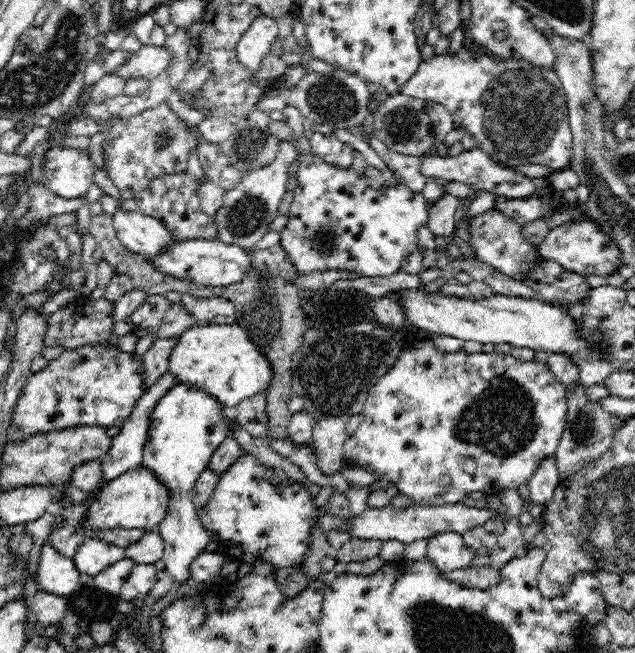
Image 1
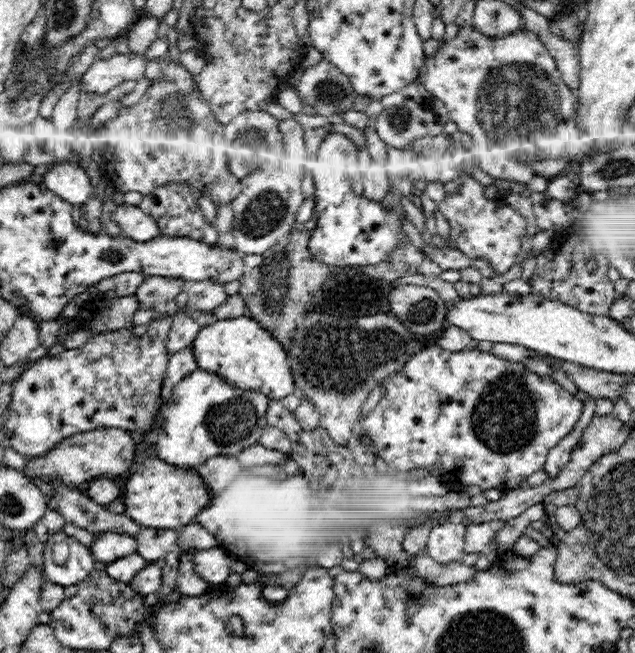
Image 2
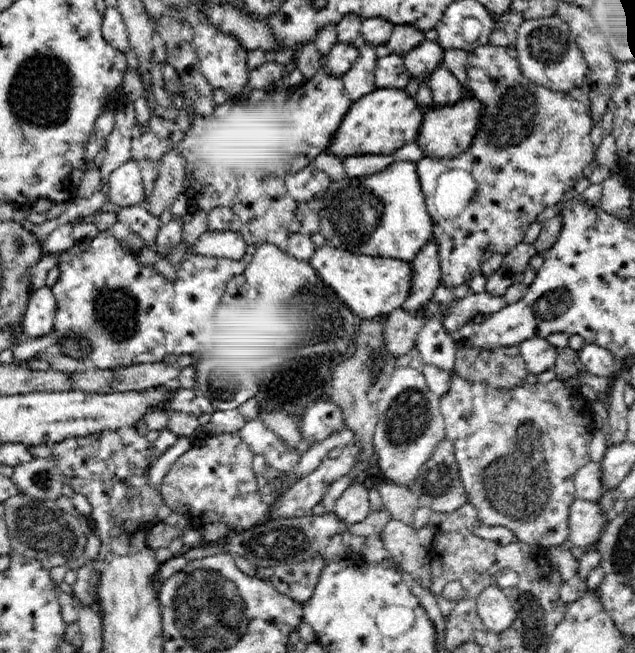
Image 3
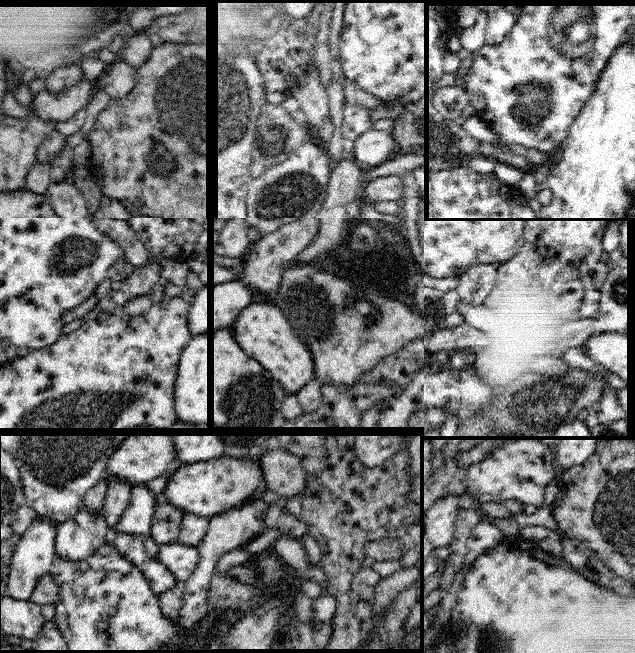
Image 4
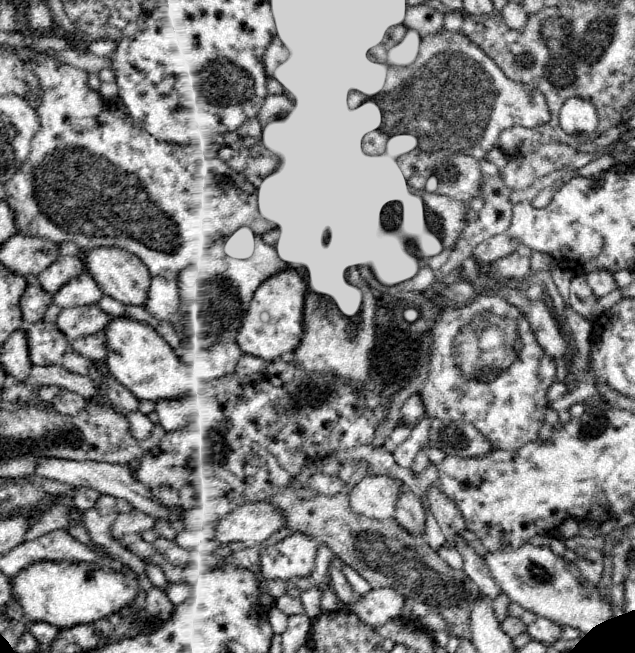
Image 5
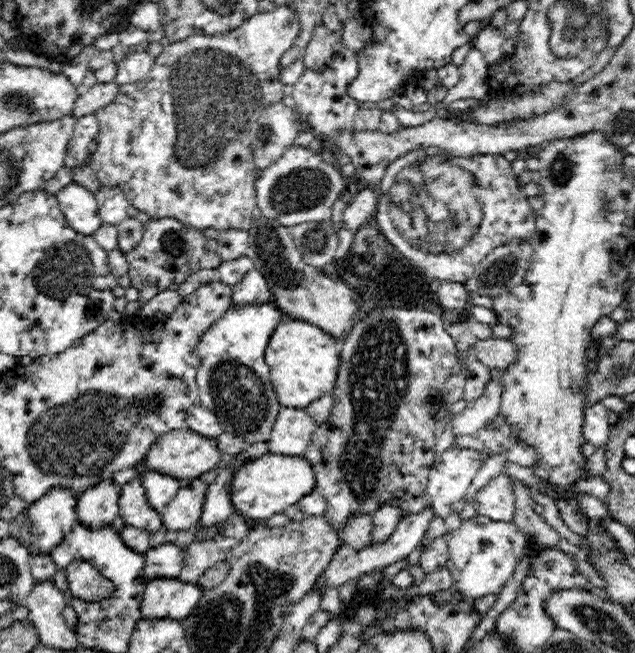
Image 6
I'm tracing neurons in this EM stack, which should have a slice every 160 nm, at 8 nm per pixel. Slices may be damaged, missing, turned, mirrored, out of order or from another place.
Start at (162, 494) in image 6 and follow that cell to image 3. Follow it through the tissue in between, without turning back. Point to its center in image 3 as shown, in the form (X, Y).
(423, 59)

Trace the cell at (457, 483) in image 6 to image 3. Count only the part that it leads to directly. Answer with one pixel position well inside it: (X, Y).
(125, 186)

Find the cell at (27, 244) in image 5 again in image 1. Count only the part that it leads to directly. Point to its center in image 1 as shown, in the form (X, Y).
(56, 575)

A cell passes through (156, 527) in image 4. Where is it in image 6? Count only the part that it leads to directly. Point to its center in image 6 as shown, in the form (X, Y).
(186, 509)

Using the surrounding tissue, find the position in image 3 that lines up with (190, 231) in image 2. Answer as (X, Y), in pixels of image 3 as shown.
(476, 365)

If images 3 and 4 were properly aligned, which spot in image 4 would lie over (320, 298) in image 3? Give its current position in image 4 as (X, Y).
(306, 344)

